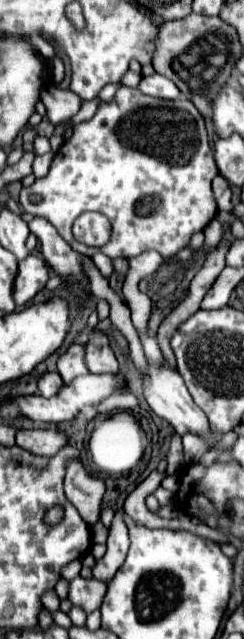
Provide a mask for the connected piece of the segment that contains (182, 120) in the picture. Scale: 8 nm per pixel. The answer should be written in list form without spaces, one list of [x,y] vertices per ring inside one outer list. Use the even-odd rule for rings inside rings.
[[[121,87],[111,103],[101,103],[90,120],[73,127],[71,137],[65,139],[61,151],[55,155],[49,173],[43,179],[35,179],[31,187],[23,187],[19,203],[25,213],[47,219],[77,253],[91,257],[93,253],[101,251],[111,259],[129,259],[143,251],[155,249],[169,259],[185,249],[193,233],[203,231],[215,217],[217,201],[211,191],[211,181],[215,175],[217,167],[207,141],[205,119],[195,105],[189,103],[189,99],[181,97],[175,101],[163,101],[141,95],[137,89]],[[31,193],[41,195],[41,203],[33,205],[29,201]],[[87,211],[103,213],[111,223],[111,239],[103,247],[87,247],[73,237],[71,227],[75,219]]]

